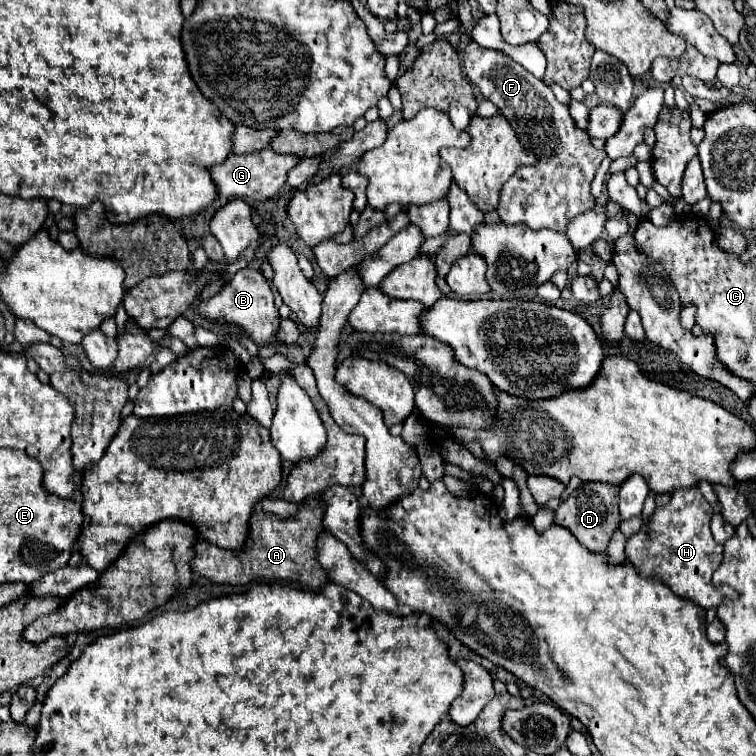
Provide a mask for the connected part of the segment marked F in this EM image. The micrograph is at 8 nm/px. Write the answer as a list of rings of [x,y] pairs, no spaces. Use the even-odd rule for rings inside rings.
[[[471,41],[467,45],[467,59],[463,59],[467,79],[479,87],[499,113],[509,121],[517,133],[521,145],[535,155],[533,165],[519,167],[511,179],[503,185],[497,213],[503,223],[525,223],[531,229],[563,231],[567,221],[579,213],[587,213],[595,207],[591,195],[591,181],[605,157],[591,145],[591,137],[585,129],[577,127],[569,115],[569,107],[559,103],[553,91],[539,79],[535,79],[523,65],[497,49],[485,49]]]

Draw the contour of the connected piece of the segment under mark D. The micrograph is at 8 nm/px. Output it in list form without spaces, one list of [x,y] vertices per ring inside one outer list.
[[[581,483],[581,487],[575,489],[569,499],[561,501],[559,509],[555,511],[555,523],[567,527],[589,551],[603,553],[609,545],[609,539],[611,539],[613,531],[621,523],[617,503],[619,503],[619,487],[617,485]]]

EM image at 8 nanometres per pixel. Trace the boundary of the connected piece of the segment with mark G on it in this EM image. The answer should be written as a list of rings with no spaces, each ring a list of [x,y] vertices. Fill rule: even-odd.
[[[259,149],[255,153],[247,153],[247,155],[229,155],[223,163],[209,167],[211,171],[211,179],[217,185],[219,195],[225,197],[251,197],[257,201],[269,199],[275,193],[279,193],[285,183],[287,183],[287,171],[291,167],[295,167],[299,163],[297,157],[291,155],[279,155],[273,149]]]

